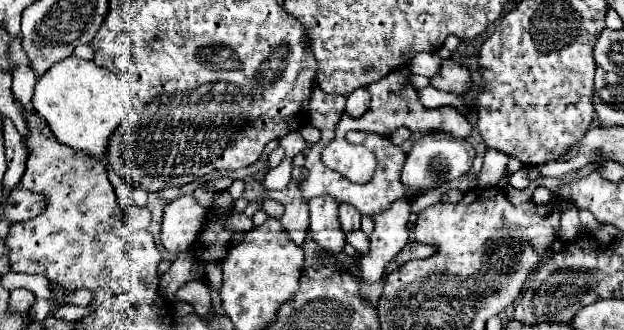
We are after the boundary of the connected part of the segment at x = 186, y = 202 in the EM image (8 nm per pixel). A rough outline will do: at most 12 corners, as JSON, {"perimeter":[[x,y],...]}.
{"perimeter":[[192,196],[168,202],[160,234],[174,256],[200,232],[206,210]]}

